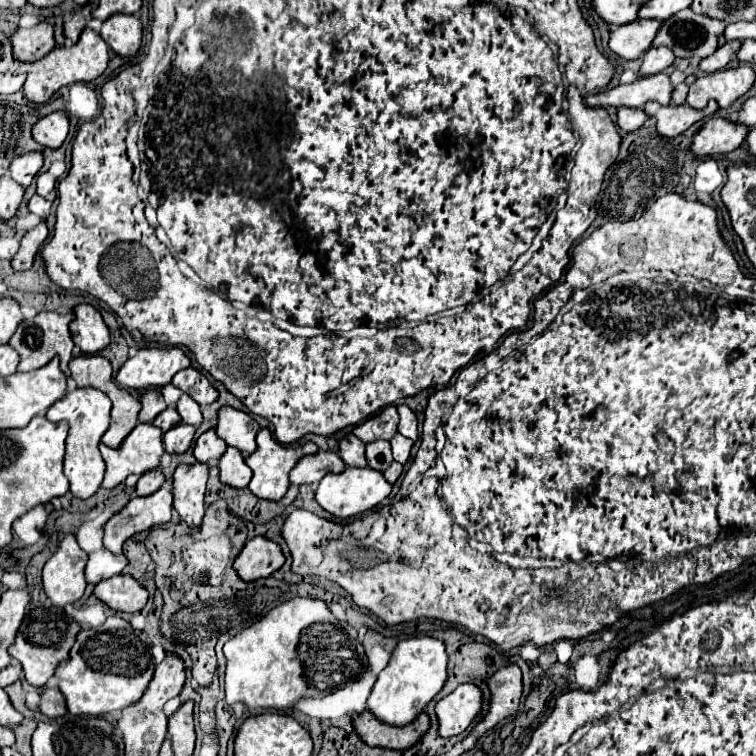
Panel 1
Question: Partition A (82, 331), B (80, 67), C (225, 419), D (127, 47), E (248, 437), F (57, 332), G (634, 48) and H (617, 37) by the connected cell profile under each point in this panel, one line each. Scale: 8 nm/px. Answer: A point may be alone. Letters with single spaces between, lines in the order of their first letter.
A
B
C E
D
F
G H

